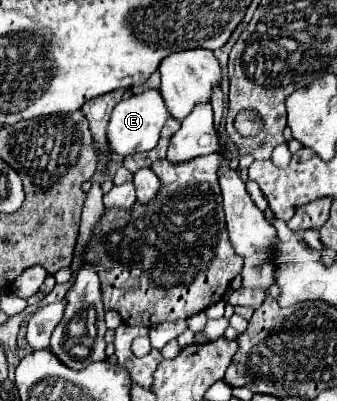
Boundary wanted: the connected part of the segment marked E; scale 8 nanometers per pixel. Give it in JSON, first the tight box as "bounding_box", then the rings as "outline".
{"bounding_box":[107,89,169,157],"outline":[[[151,89],[141,95],[133,95],[129,99],[123,99],[115,109],[107,125],[107,145],[111,153],[117,153],[121,157],[151,151],[159,141],[159,131],[163,123],[169,119],[169,111],[165,109],[165,103],[161,101],[161,93]]]}

